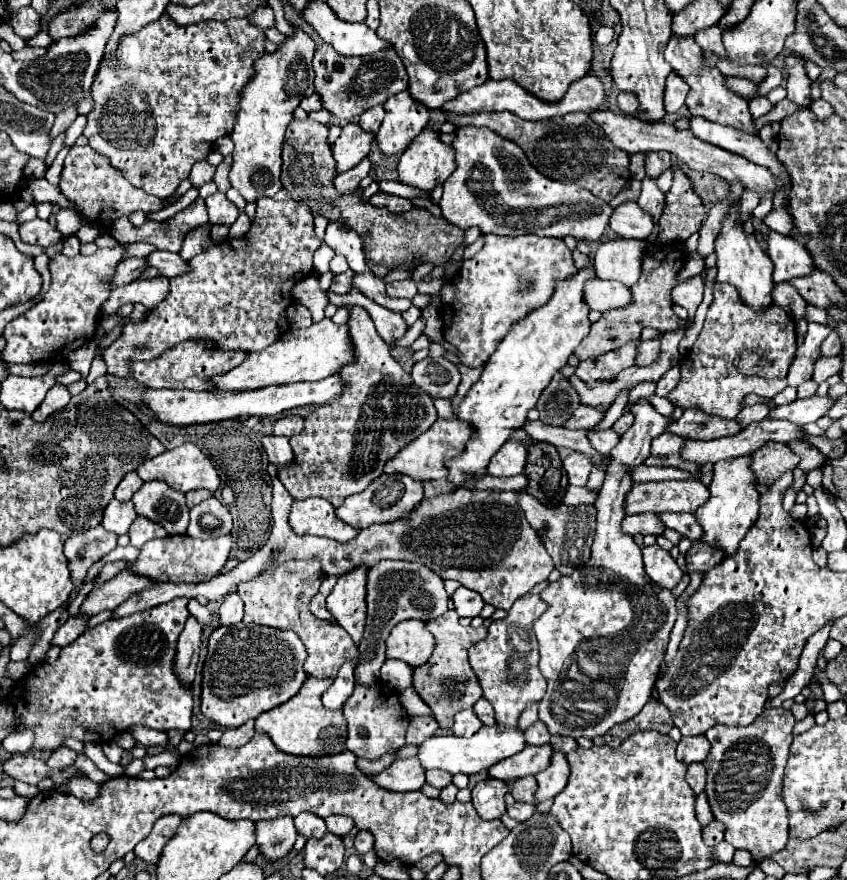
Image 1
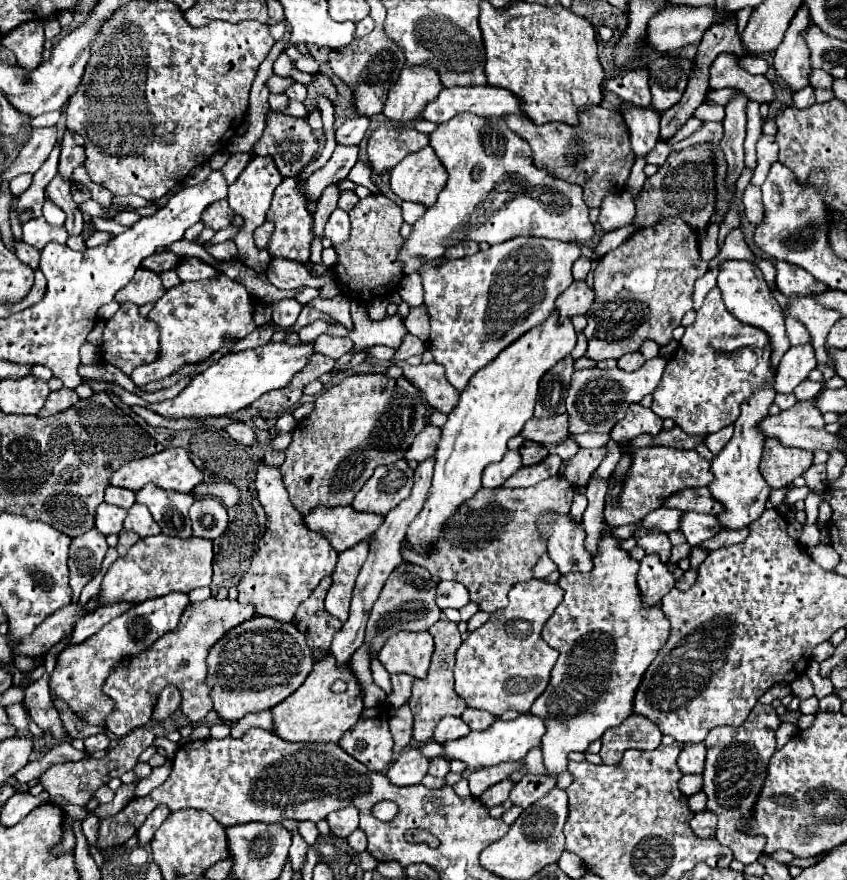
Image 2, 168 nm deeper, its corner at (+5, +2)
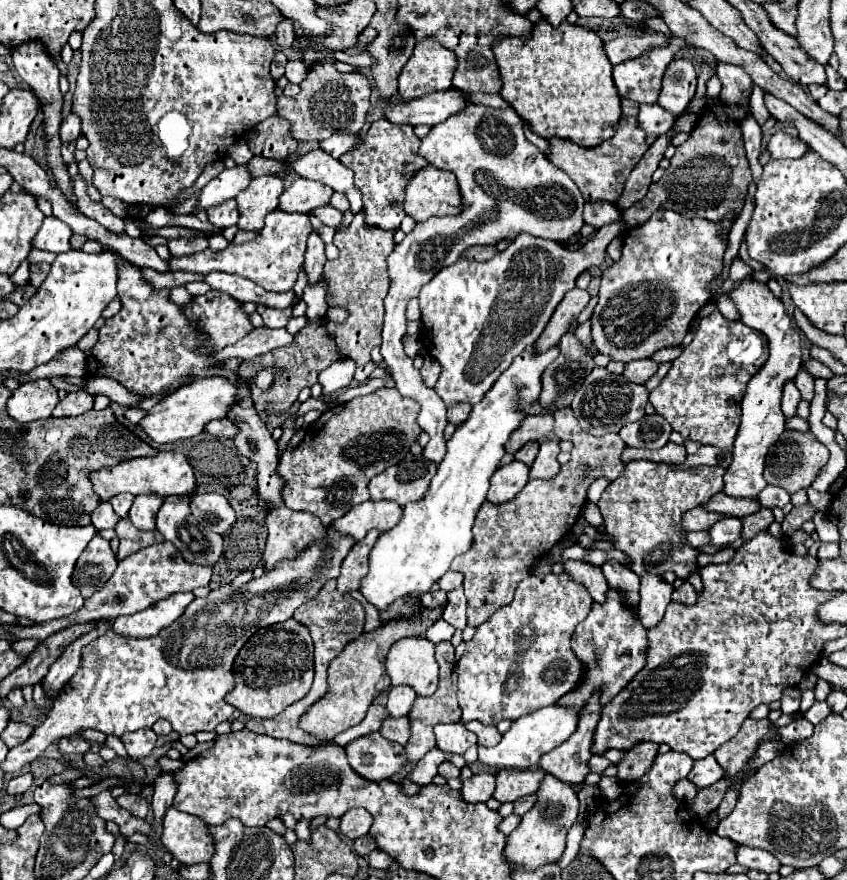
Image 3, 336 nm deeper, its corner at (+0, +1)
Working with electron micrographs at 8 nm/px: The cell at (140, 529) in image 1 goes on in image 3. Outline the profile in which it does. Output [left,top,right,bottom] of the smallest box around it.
[129,494,163,530]

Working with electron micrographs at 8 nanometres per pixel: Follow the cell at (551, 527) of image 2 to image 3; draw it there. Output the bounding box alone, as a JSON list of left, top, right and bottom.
[563,560,609,602]

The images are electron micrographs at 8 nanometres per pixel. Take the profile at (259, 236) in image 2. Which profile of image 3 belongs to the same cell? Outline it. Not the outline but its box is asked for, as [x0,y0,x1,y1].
[169,210,313,292]

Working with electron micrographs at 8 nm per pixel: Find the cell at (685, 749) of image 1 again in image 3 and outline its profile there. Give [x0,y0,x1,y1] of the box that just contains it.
[689,756,723,788]

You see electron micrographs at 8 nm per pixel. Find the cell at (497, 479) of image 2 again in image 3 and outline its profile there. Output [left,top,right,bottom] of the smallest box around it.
[487,460,529,504]

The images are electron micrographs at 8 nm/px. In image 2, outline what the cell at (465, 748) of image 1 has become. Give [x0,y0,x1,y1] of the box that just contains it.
[444,713,546,767]

